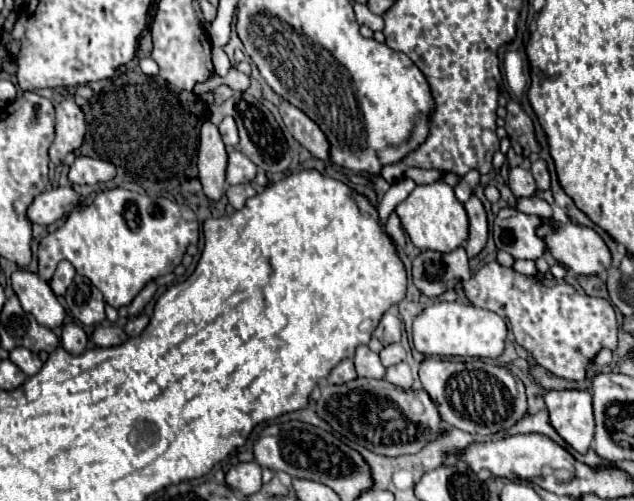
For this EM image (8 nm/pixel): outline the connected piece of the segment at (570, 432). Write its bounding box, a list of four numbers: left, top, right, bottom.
[545,390,595,454]

